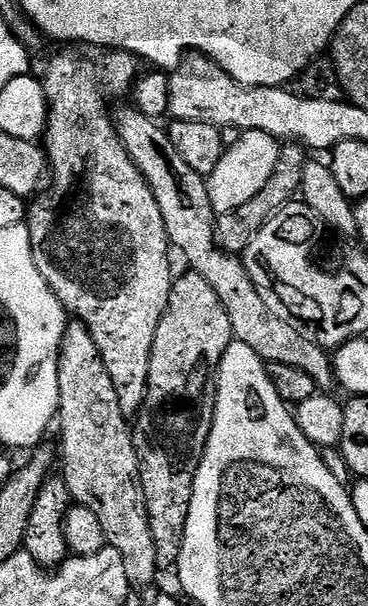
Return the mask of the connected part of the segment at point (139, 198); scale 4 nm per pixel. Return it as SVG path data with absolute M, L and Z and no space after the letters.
M66 49L63 55L54 55L46 63L46 68L40 72L42 88L46 94L46 103L50 112L46 118L46 133L44 136L44 150L48 171L52 178L48 186L29 204L24 224L31 231L32 257L35 258L36 268L40 277L48 281L48 285L67 312L77 322L86 326L88 333L92 333L92 341L96 341L96 349L100 349L100 357L104 361L104 369L108 369L108 377L112 377L112 385L116 385L116 397L120 397L120 409L128 417L134 417L145 408L146 390L148 389L148 365L152 357L152 341L156 341L156 329L160 325L160 317L164 317L164 309L168 309L168 297L174 284L170 275L170 255L172 248L170 238L164 225L164 217L160 213L160 205L156 205L156 197L148 185L148 181L140 173L140 169L128 157L128 149L118 136L115 116L110 115L109 107L113 99L122 99L131 94L132 88L140 74L139 60L129 51L117 49L90 49L87 55L81 55L81 50Z

